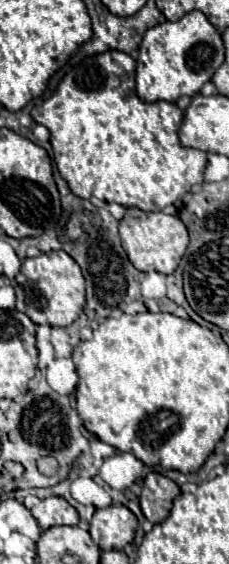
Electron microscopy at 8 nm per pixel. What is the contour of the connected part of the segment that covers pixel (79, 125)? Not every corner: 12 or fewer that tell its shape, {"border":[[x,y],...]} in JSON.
{"border":[[85,56],[31,110],[71,192],[153,212],[203,182],[135,60]]}

